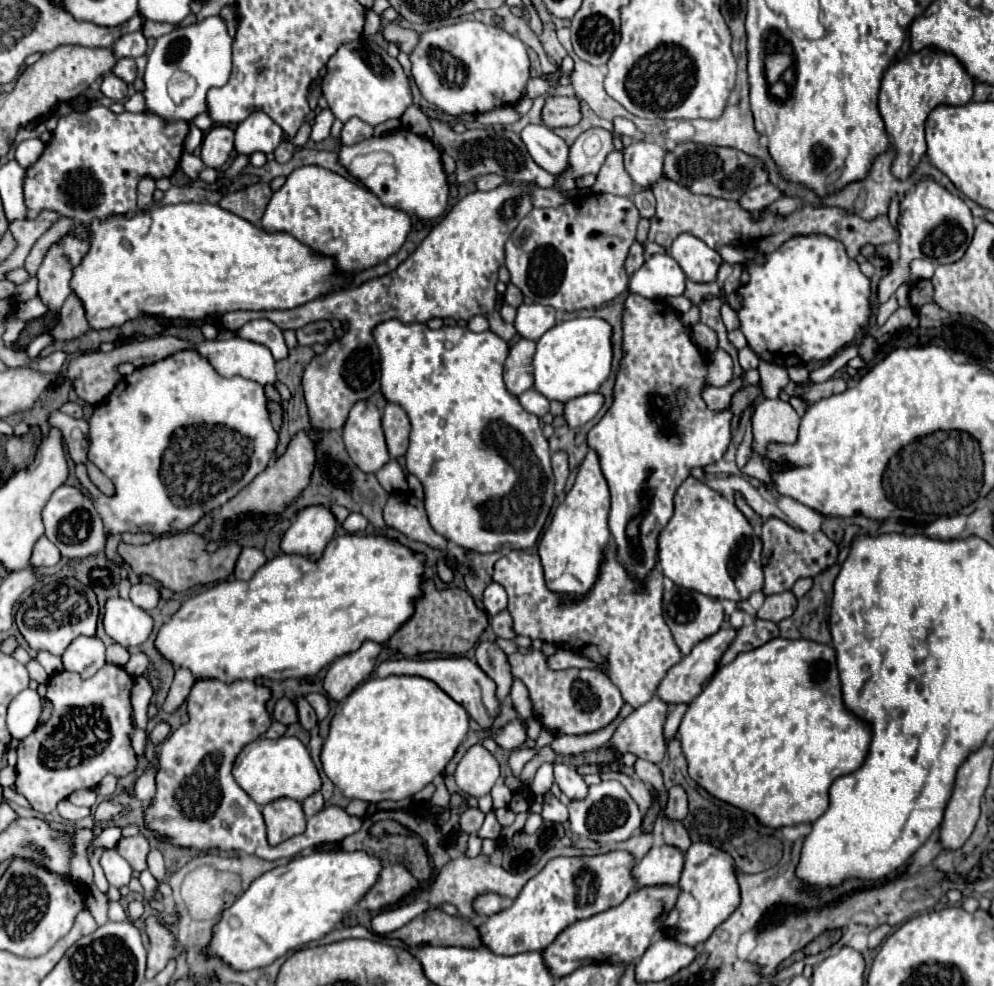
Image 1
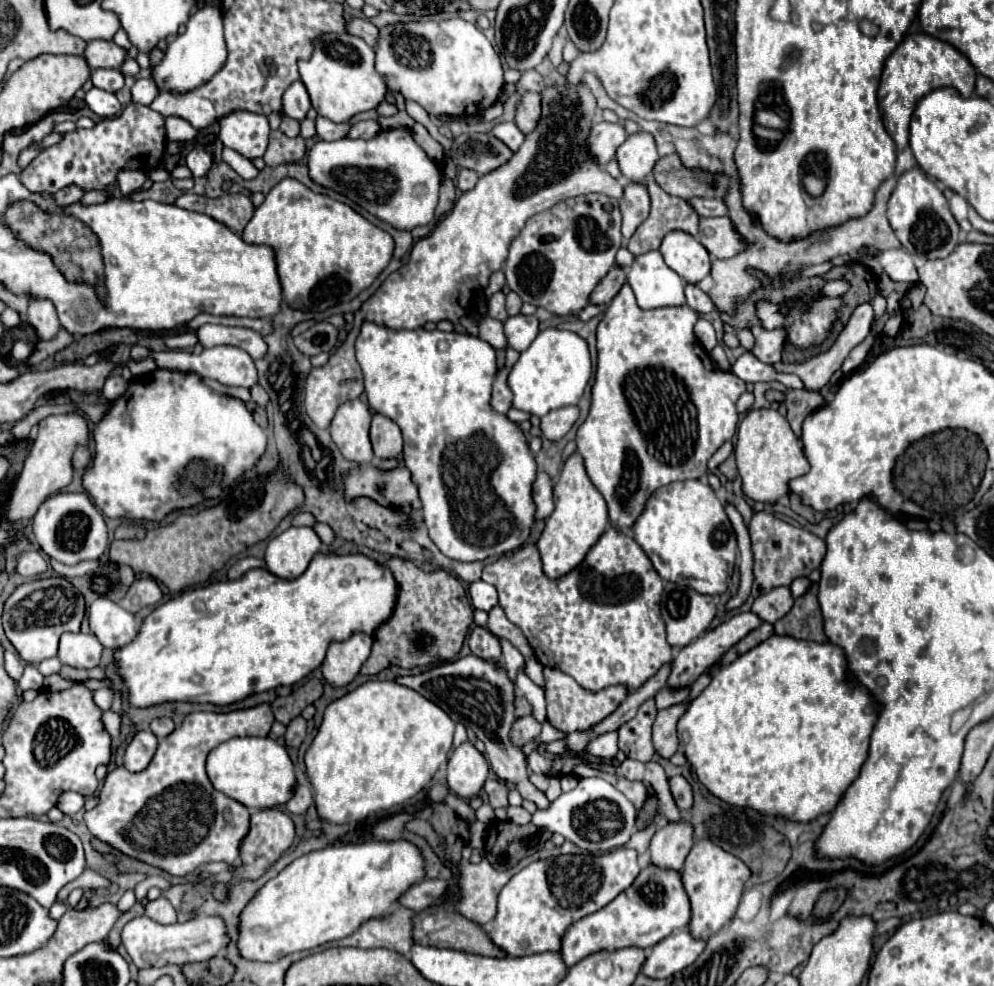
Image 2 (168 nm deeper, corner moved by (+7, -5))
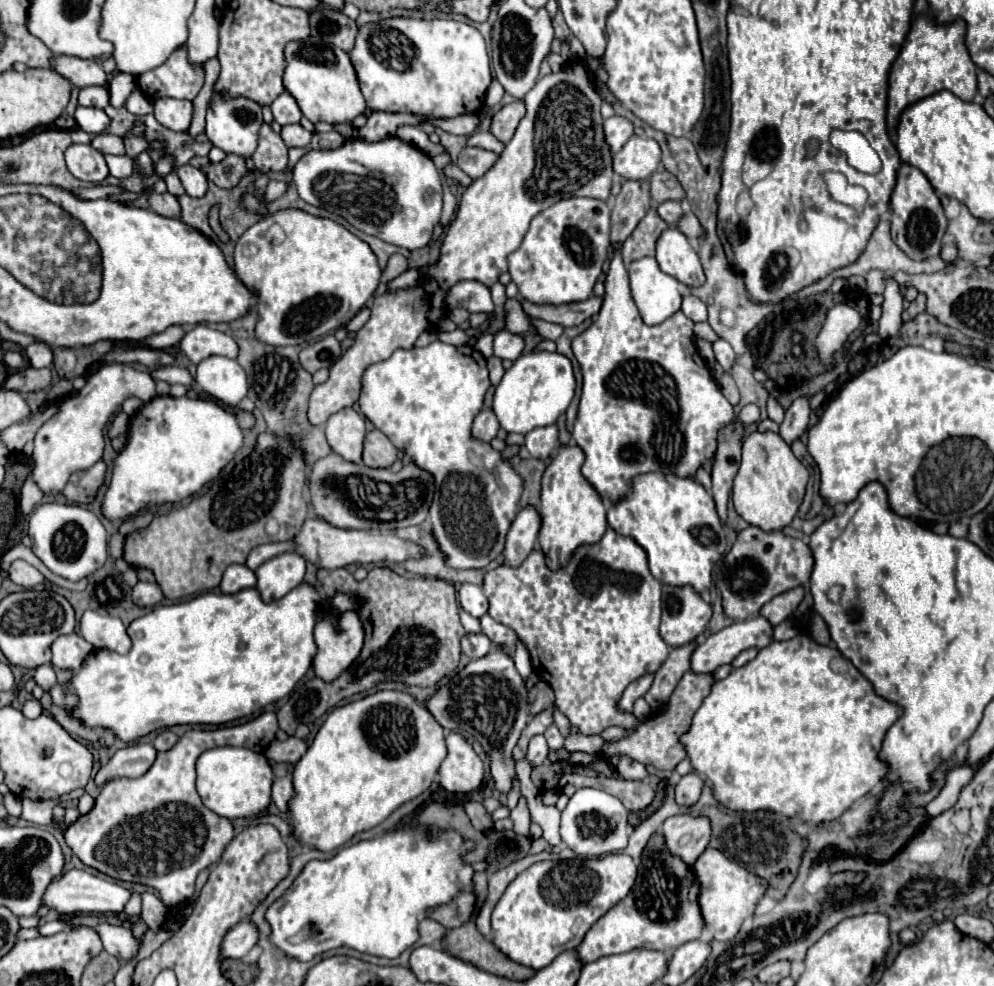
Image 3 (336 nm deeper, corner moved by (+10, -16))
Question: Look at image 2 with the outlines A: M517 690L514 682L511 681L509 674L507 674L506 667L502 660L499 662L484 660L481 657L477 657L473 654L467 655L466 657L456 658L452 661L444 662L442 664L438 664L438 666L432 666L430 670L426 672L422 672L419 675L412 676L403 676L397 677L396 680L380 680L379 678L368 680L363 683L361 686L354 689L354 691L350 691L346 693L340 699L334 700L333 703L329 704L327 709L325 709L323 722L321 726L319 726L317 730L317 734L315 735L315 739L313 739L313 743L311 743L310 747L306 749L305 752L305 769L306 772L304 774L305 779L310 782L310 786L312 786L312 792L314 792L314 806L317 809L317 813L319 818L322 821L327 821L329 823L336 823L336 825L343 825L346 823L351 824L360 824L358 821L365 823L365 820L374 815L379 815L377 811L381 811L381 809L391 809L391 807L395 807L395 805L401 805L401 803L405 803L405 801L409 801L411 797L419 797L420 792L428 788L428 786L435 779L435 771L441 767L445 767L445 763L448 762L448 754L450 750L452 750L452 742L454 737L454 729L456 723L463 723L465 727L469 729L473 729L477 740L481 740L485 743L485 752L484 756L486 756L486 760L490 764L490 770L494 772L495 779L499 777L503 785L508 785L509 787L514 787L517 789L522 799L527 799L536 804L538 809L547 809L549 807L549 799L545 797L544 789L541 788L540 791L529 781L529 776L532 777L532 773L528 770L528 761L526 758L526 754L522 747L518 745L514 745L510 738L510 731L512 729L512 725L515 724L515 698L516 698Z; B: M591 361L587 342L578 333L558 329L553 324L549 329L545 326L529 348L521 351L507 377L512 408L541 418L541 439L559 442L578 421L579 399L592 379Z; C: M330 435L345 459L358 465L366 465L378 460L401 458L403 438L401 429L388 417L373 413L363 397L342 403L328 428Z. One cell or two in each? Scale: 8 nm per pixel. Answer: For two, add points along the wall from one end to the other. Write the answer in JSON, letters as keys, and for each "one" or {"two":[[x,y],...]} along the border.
{"A":{"two":[[396,679],[404,686],[416,690],[434,702],[455,723]]},"B":{"two":[[577,406],[568,405],[553,408],[539,417]]},"C":{"two":[[373,413],[369,424],[369,440],[375,460]]}}

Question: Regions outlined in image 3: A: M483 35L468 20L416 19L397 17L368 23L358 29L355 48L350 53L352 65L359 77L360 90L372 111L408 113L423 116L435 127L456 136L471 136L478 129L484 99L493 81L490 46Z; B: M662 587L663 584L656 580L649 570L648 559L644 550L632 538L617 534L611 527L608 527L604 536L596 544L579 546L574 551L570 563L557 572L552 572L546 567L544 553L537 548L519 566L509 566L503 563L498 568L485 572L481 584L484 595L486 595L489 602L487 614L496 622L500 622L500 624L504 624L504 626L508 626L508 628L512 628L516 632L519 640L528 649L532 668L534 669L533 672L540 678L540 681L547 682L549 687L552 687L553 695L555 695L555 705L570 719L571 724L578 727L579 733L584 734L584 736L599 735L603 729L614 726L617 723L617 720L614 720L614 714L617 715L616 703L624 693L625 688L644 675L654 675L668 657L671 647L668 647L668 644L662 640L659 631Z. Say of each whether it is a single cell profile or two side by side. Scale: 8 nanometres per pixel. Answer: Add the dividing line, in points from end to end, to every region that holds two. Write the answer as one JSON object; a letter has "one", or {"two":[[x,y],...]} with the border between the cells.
{"A":{"two":[[479,115],[468,113],[450,118],[432,119],[430,121]]},"B":"one"}

